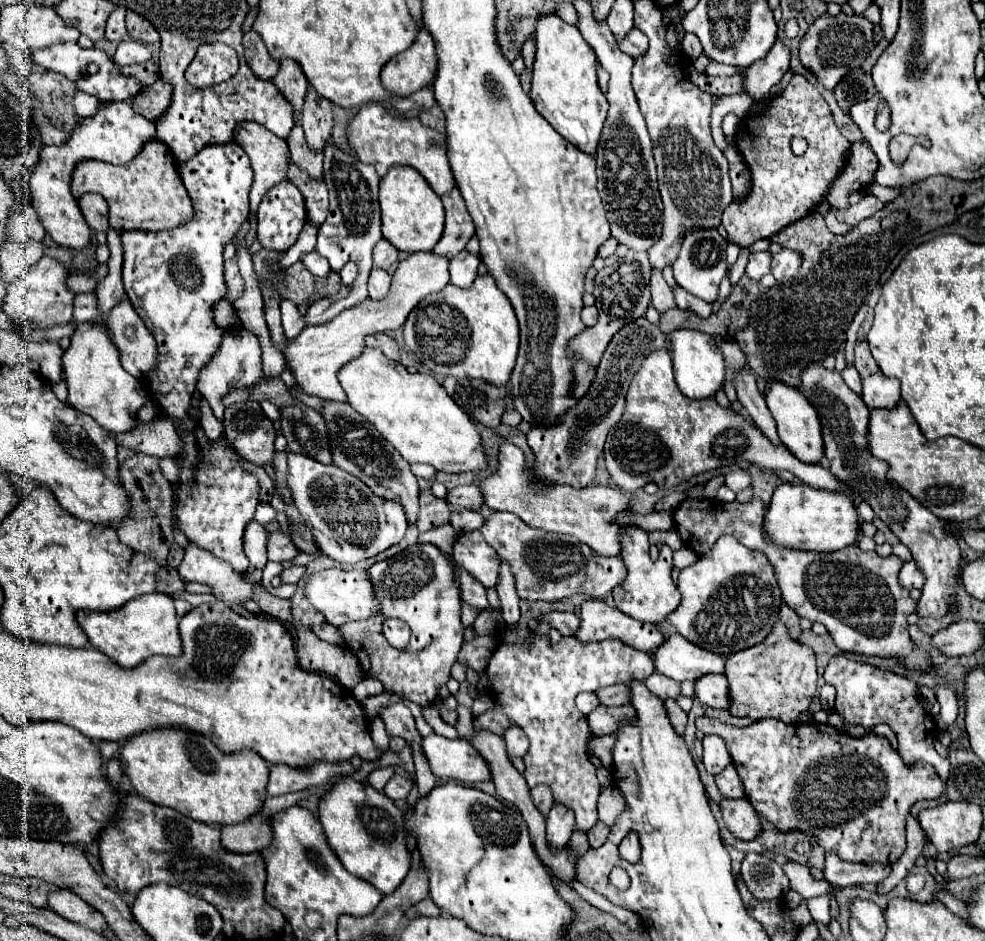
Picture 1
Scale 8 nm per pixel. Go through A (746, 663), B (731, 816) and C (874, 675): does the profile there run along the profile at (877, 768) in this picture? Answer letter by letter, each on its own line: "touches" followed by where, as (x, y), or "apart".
A: touches (777, 720)
B: touches (753, 808)
C: touches (923, 762)

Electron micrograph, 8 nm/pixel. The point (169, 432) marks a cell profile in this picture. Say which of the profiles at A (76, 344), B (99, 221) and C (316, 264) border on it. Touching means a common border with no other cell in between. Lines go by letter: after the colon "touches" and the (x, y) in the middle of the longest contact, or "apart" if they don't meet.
A: touches (125, 431)
B: apart
C: apart

